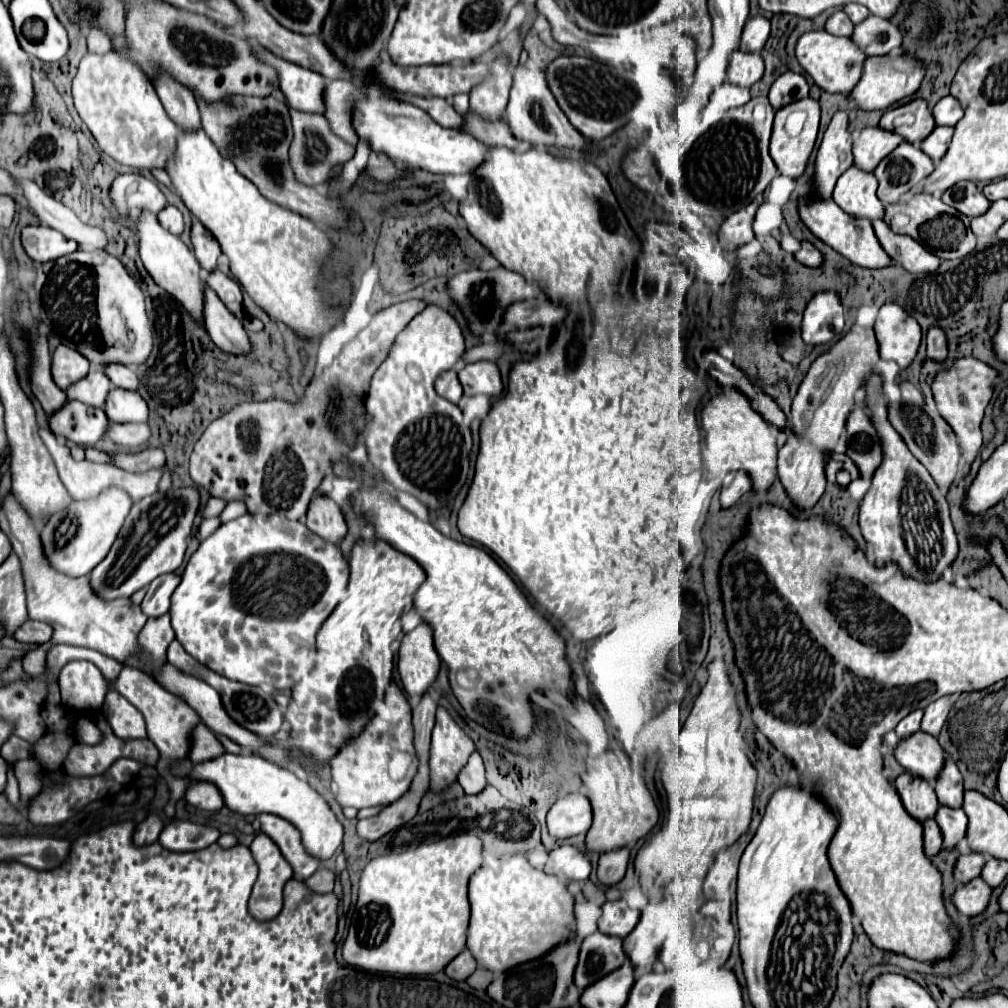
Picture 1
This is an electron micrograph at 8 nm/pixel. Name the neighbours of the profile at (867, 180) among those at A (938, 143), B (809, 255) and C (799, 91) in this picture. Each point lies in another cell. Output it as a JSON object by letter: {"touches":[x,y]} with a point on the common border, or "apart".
{"A":"apart","B":"apart","C":"apart"}

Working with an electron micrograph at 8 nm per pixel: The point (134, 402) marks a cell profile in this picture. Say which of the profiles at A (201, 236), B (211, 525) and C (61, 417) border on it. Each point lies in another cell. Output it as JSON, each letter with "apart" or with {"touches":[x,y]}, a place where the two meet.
{"A":"apart","B":"apart","C":{"touches":[107,416]}}

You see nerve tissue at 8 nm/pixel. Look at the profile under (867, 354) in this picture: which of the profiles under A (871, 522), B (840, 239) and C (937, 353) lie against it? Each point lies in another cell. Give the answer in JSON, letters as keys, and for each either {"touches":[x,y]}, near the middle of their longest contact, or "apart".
{"A":{"touches":[864,377]},"B":"apart","C":"apart"}

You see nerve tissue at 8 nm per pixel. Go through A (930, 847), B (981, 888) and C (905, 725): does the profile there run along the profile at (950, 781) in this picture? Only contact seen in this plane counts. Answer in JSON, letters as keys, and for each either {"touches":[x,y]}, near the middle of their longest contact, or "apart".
{"A":"apart","B":"apart","C":"apart"}

